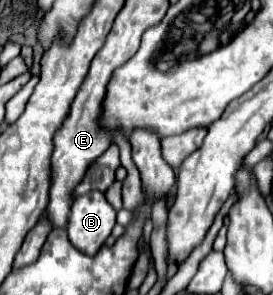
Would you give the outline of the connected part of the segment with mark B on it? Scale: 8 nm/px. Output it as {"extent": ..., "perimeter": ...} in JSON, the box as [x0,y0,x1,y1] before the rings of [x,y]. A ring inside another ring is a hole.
{"extent":[68,190,116,256],"perimeter":[[[100,190],[76,198],[70,210],[68,236],[84,254],[94,256],[116,226],[116,210]]]}

